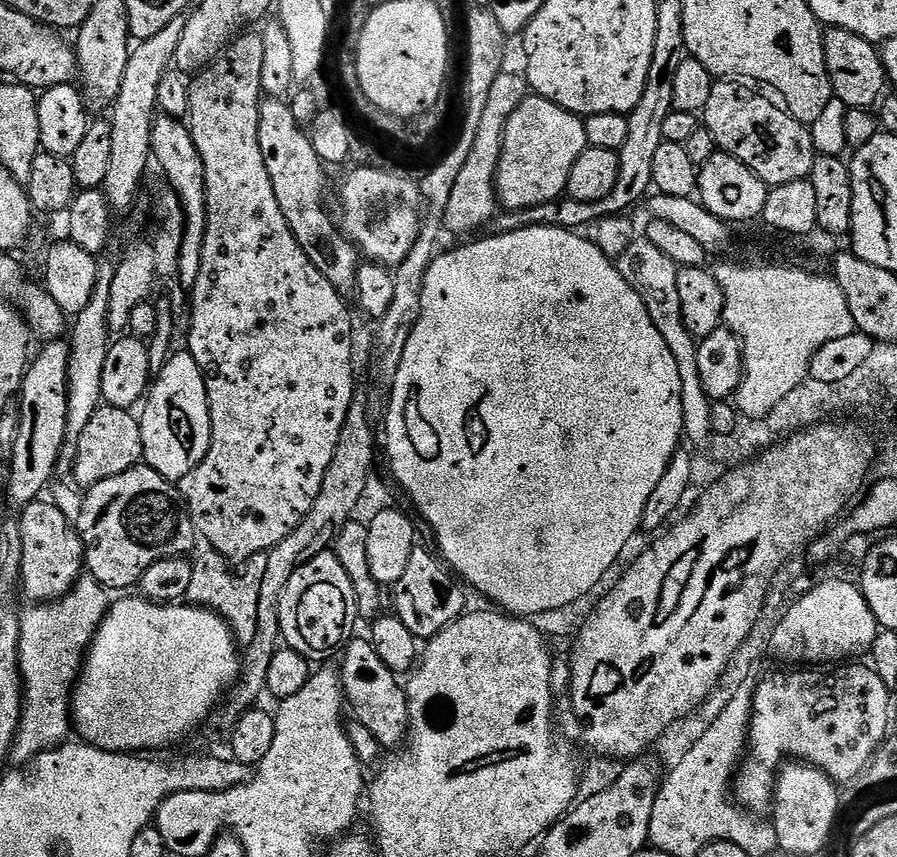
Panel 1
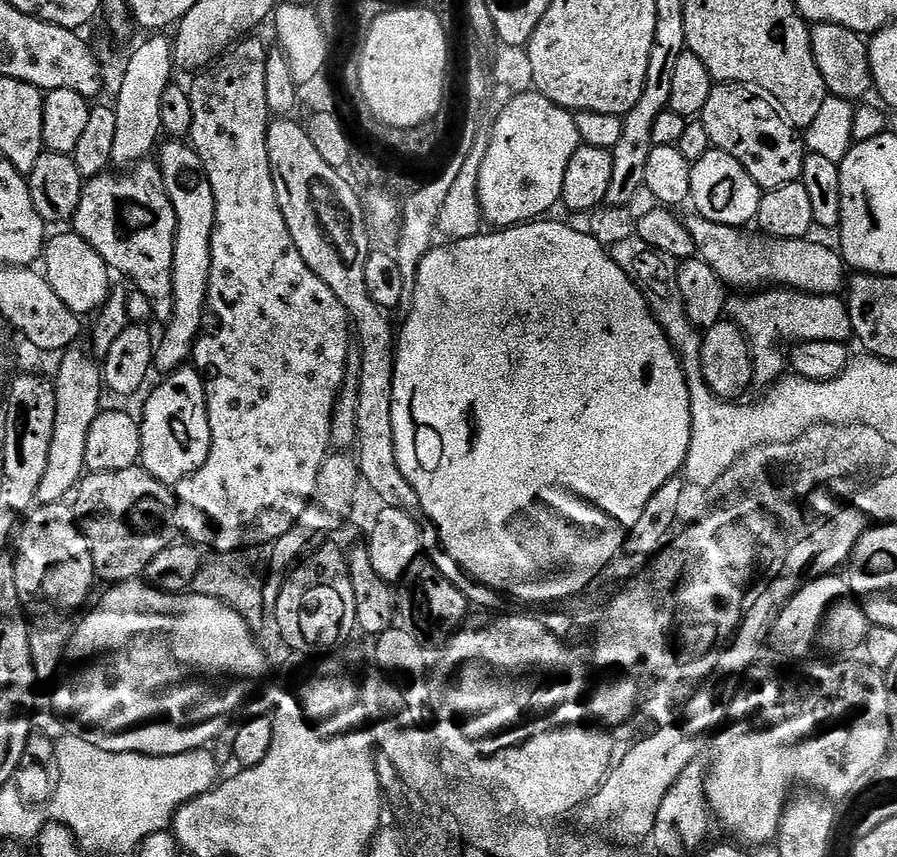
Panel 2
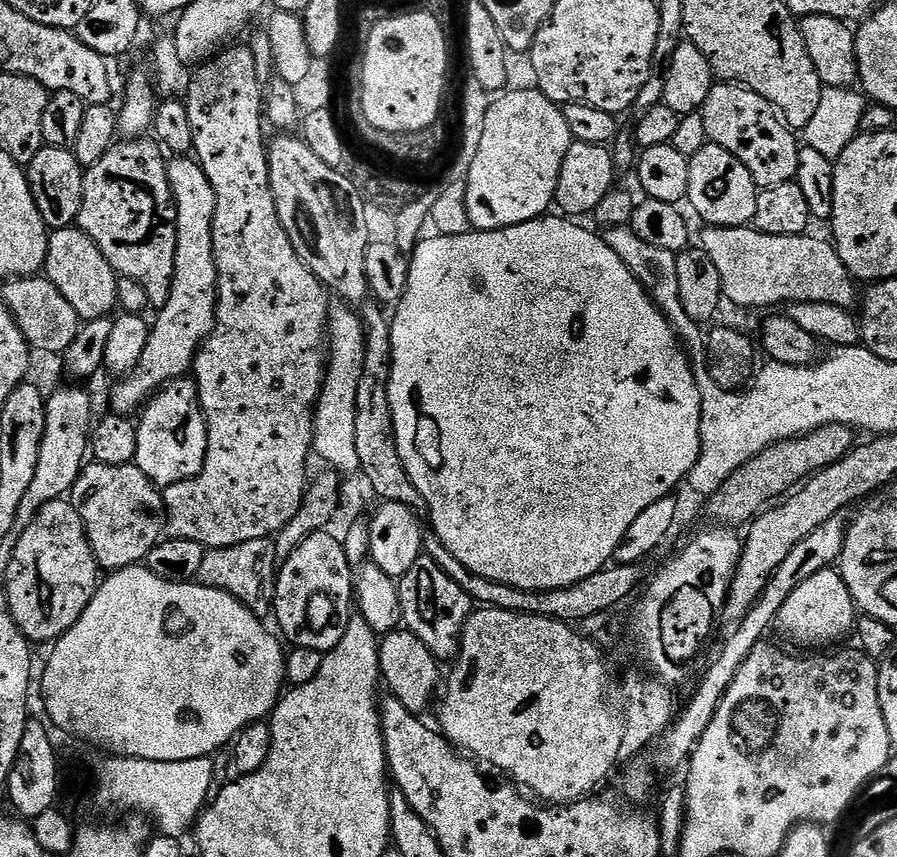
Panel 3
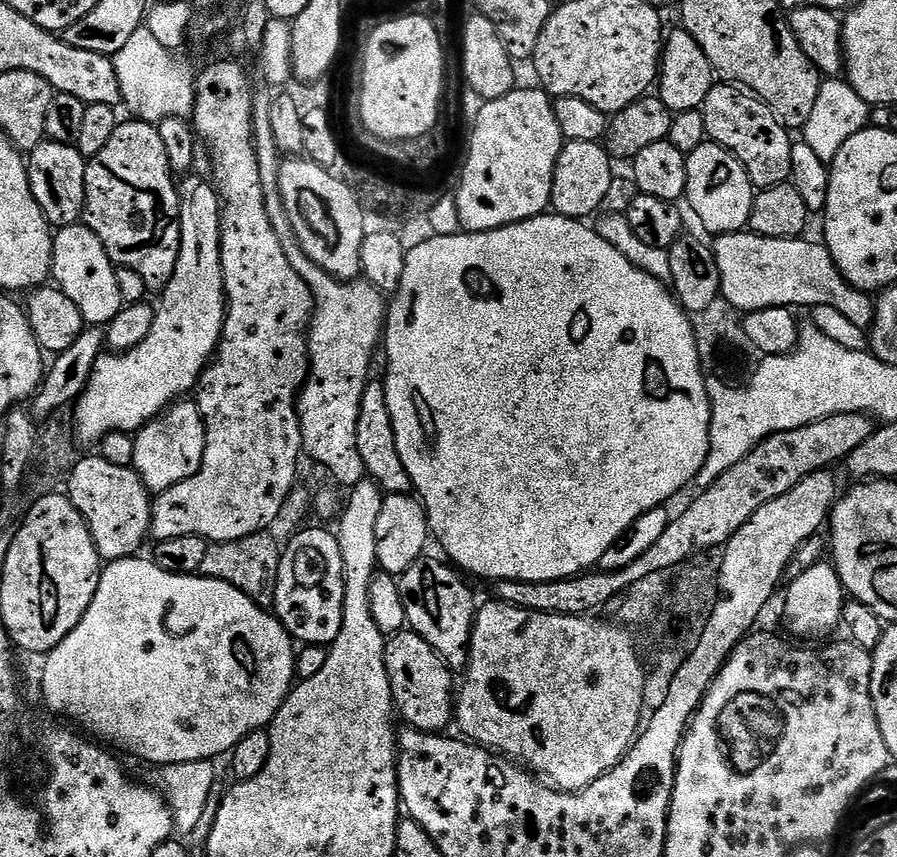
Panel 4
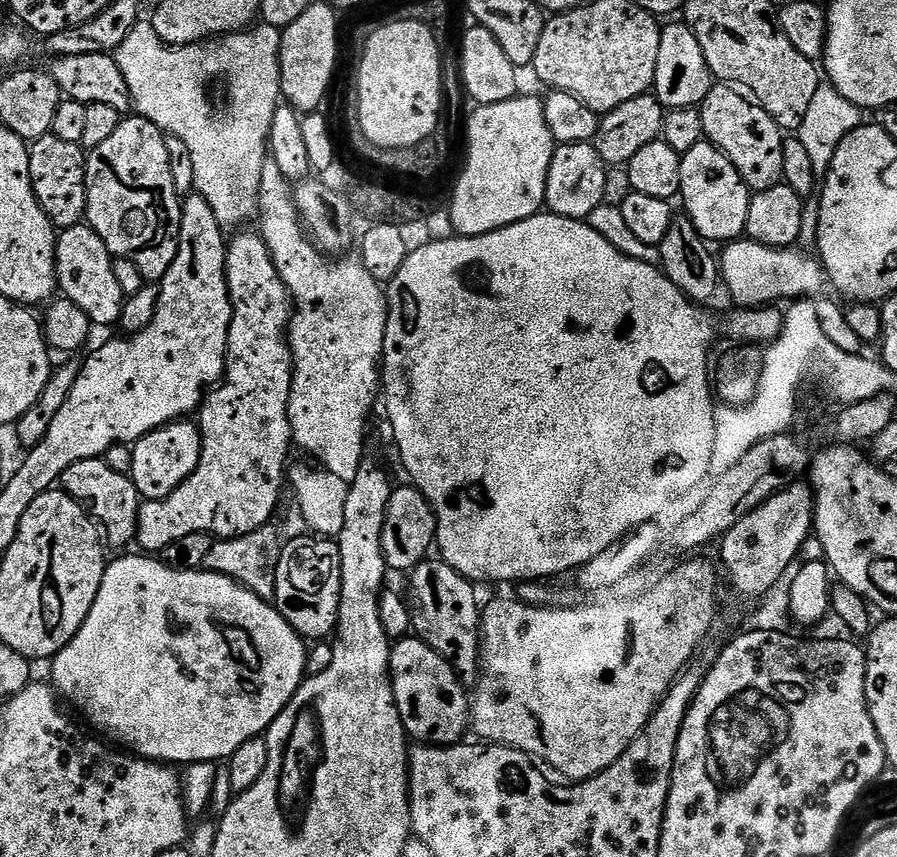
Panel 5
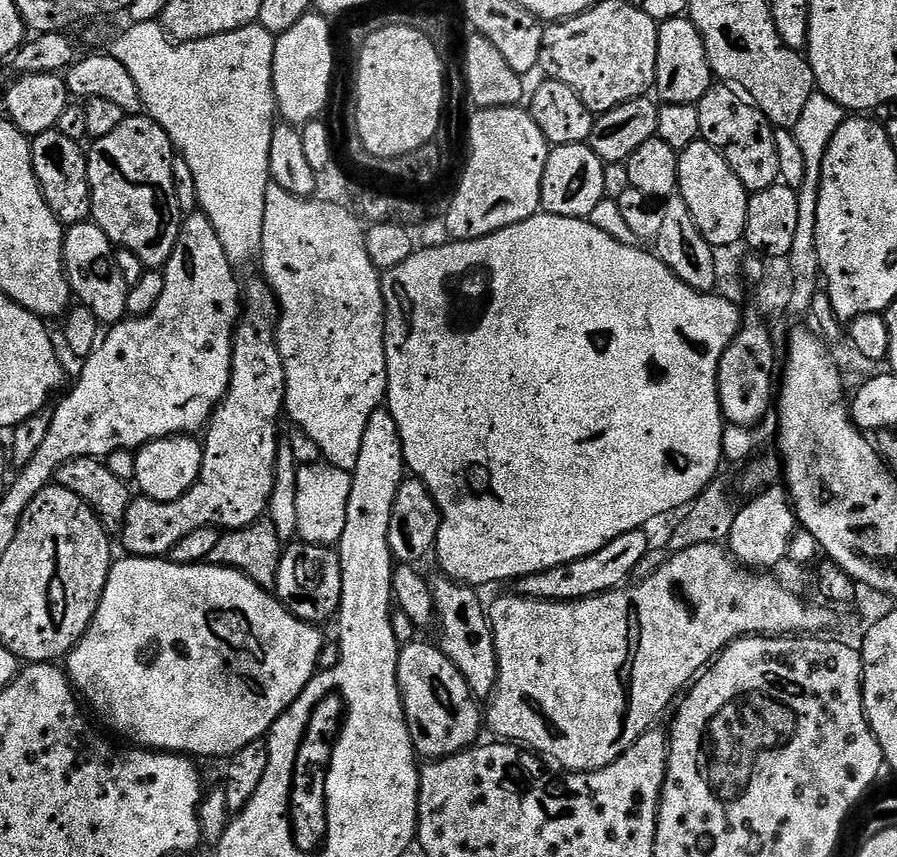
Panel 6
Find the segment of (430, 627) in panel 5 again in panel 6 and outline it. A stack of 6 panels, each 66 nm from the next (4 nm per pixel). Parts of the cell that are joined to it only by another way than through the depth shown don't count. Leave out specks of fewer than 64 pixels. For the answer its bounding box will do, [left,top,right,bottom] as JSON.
[430,574,498,701]

